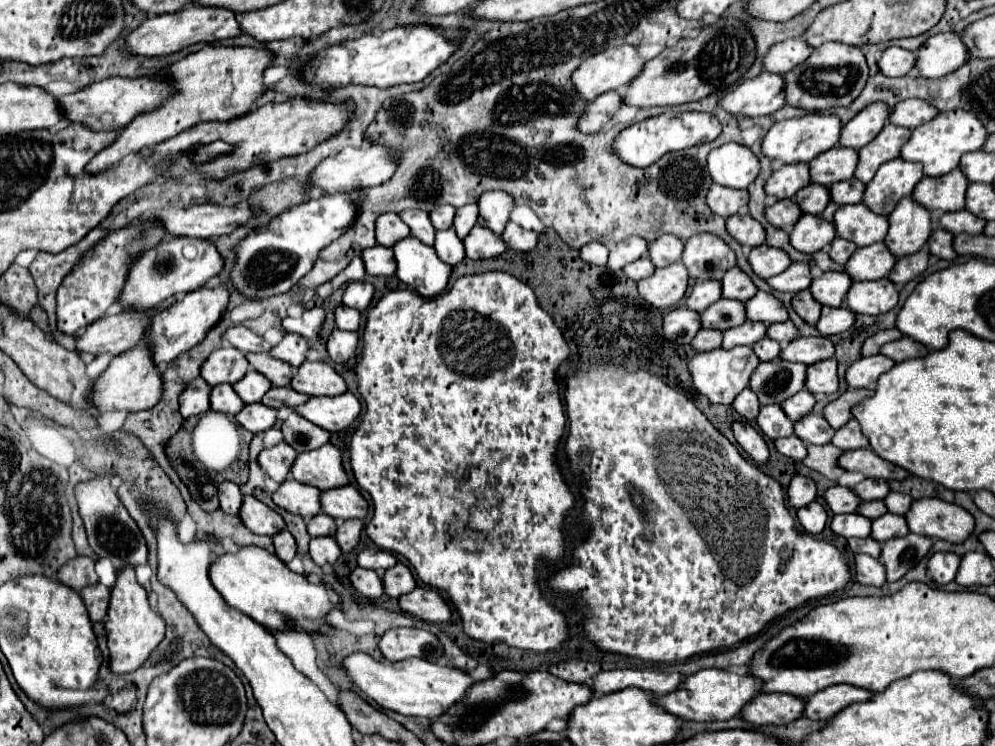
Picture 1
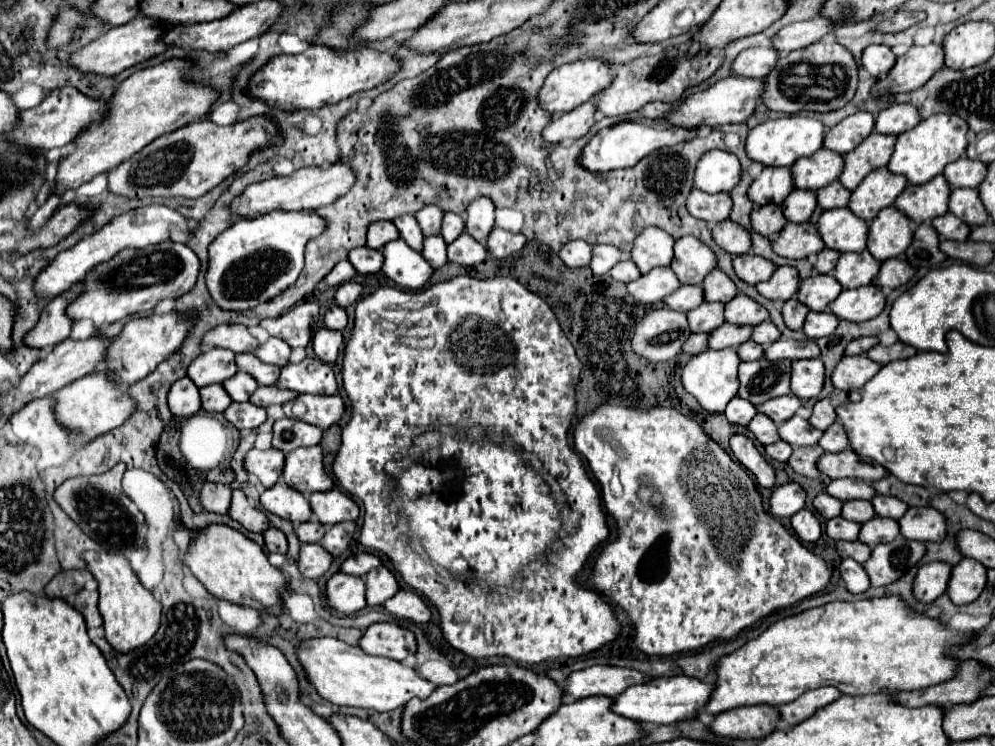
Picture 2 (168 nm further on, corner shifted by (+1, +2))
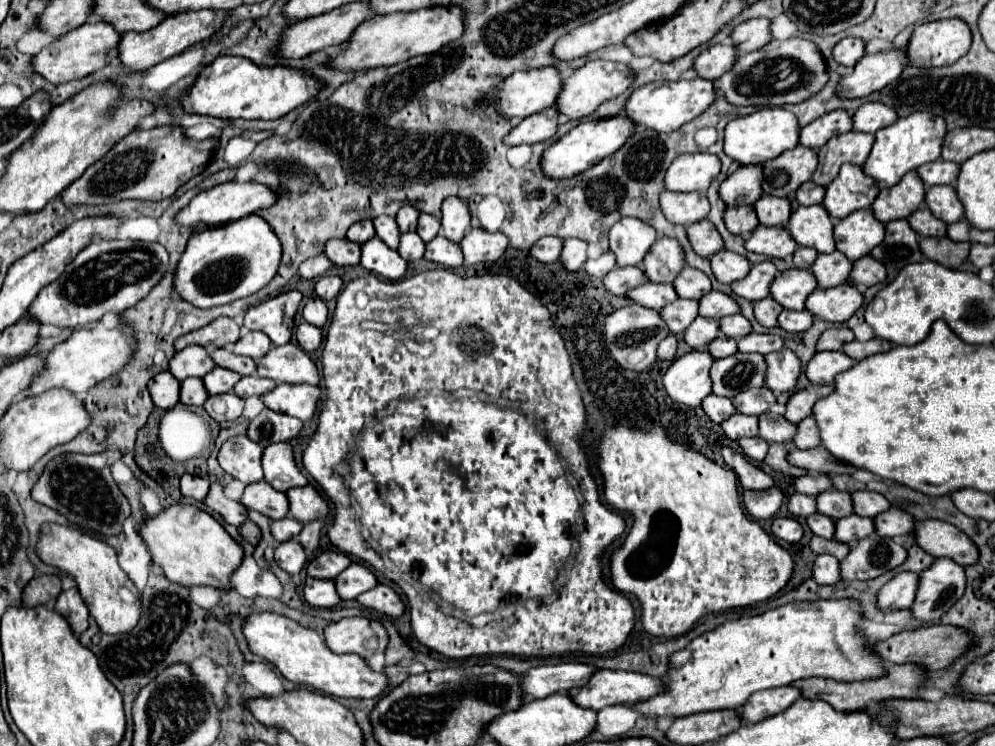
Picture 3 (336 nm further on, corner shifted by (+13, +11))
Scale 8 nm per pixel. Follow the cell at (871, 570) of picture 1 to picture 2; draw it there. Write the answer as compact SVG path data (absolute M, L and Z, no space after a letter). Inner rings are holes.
M844 559L840 565L840 575L846 581L846 589L850 593L864 593L870 589L868 573L864 573L864 567L858 561Z

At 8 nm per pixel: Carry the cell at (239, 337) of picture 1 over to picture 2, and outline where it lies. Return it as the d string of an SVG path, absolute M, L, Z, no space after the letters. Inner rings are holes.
M218 325L208 331L202 339L202 345L230 349L234 353L254 353L258 349L258 339L248 333L244 325Z

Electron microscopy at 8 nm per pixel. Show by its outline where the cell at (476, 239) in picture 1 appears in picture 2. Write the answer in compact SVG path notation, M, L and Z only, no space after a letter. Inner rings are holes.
M462 233L454 243L448 245L448 259L470 267L488 259L488 249L474 237L468 237L468 233Z

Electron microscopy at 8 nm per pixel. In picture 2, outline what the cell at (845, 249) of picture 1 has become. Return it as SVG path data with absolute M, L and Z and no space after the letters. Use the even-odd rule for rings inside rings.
M822 249L818 253L818 261L814 265L814 269L818 273L832 273L834 267L836 267L836 261L838 261L840 253L836 253L836 249Z

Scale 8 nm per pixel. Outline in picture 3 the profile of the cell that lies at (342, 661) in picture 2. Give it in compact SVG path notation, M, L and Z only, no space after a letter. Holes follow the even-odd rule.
M252 614L242 624L242 634L248 642L248 648L252 654L272 662L280 674L294 682L302 684L314 690L320 690L324 694L332 696L346 696L346 698L376 698L380 692L388 686L388 680L384 674L372 672L364 658L356 654L334 654L324 644L324 636L316 634L310 628L300 626L298 622L280 616L280 614Z

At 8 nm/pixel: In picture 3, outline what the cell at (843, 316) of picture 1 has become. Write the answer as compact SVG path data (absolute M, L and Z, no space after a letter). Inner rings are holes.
M782 310L778 316L778 326L786 332L804 332L812 326L814 316L808 310L796 312L796 310Z

